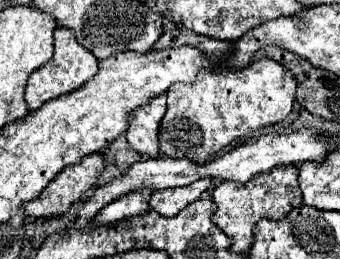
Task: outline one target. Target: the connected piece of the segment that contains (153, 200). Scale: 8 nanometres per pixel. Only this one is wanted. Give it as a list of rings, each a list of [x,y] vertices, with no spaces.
[[[202,178],[190,186],[156,190],[150,196],[150,208],[162,216],[176,216],[176,212],[186,208],[190,202],[198,200],[202,196],[202,192],[206,192],[208,186],[210,186],[210,178]]]

